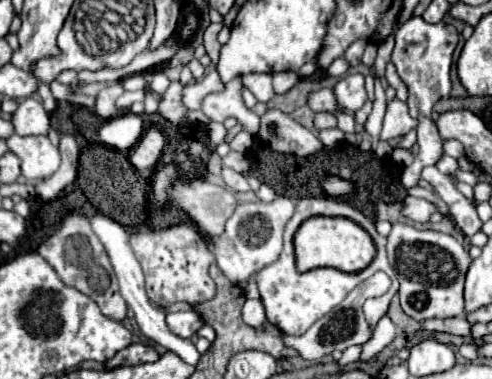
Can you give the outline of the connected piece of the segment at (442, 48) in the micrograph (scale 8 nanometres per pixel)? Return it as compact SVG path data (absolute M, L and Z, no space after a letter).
M415 16L409 18L395 34L395 48L391 54L391 62L395 64L397 74L409 88L409 100L407 100L409 114L413 118L417 118L417 122L419 122L419 126L417 126L419 152L417 152L415 162L403 170L401 184L405 188L417 186L421 170L425 166L433 166L443 156L441 136L435 126L435 120L431 118L431 112L433 112L435 102L441 98L447 98L451 92L451 76L449 74L451 74L451 62L453 62L453 52L455 52L457 42L459 42L459 34L453 24L447 24L447 22L427 24L427 22L423 22L423 18L415 18Z

